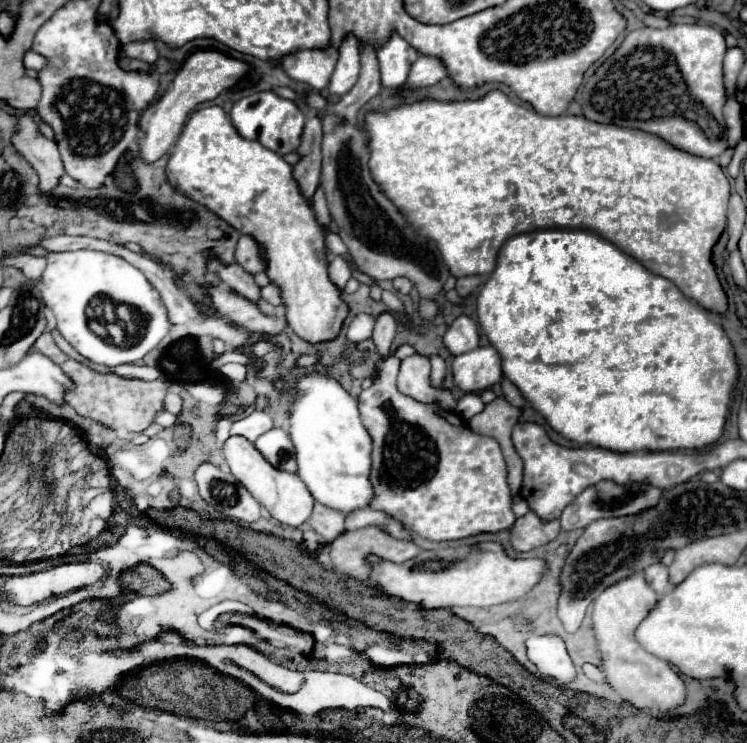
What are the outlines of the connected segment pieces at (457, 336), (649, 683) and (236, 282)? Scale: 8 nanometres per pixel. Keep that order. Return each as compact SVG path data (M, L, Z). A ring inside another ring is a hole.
M461 315L457 317L447 333L443 335L443 345L449 349L451 355L461 355L479 347L479 333L477 325L471 317Z
M633 573L609 585L593 601L593 629L607 657L603 671L593 665L585 665L583 673L593 681L609 683L627 703L635 705L637 709L651 711L655 707L665 713L685 701L685 685L679 675L667 665L667 661L659 661L655 655L647 653L635 641L635 637L631 637L631 629L635 629L635 625L639 625L639 621L643 619L643 613L647 613L647 609L655 605L655 597L659 595L649 587L643 573Z
M211 259L207 267L211 273L219 275L221 281L225 281L233 291L253 303L261 303L261 287L255 283L253 275L247 273L241 265L223 265L219 259Z

